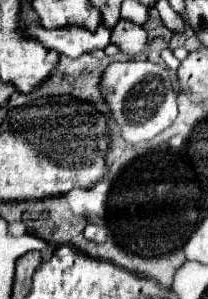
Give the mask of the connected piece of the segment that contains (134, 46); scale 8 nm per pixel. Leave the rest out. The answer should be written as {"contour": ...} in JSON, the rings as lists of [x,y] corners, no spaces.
{"contour":[[[119,19],[119,23],[111,31],[111,41],[115,45],[119,45],[121,51],[129,55],[129,59],[133,59],[133,57],[137,57],[145,49],[147,33],[143,31],[143,27],[135,25],[133,21]]]}

